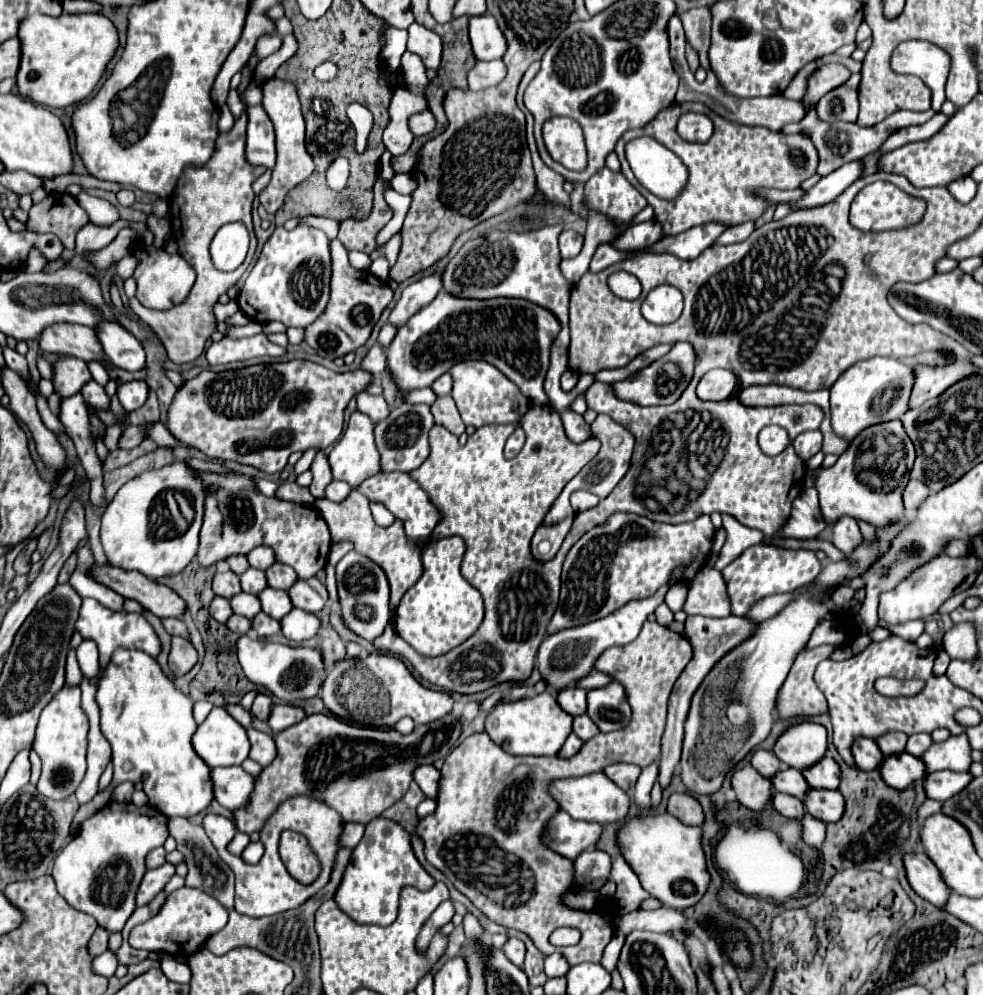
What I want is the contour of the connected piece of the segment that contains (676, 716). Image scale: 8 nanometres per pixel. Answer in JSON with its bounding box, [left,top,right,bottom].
[658,616,758,788]

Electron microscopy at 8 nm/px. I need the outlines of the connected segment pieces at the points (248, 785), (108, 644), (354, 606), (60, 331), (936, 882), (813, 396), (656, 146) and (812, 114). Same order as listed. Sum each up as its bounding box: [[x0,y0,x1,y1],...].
[[212,766,254,812],[76,598,162,670],[336,552,390,640],[38,324,106,362],[904,852,952,908],[738,384,828,410],[626,138,688,200],[782,106,936,174]]

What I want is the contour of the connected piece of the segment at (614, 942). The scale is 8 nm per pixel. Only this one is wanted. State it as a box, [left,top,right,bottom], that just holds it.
[600,930,624,972]

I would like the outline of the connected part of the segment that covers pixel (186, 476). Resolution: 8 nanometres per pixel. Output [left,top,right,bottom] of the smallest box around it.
[100,462,204,580]

